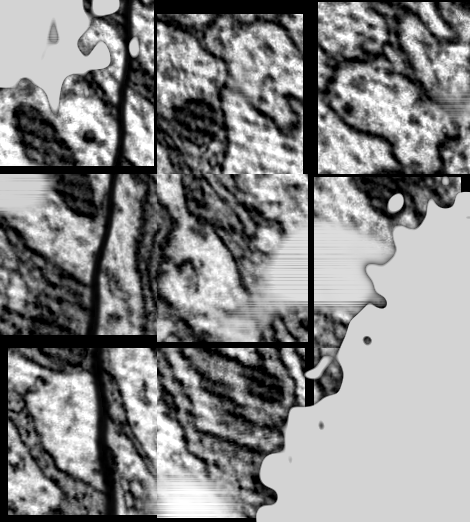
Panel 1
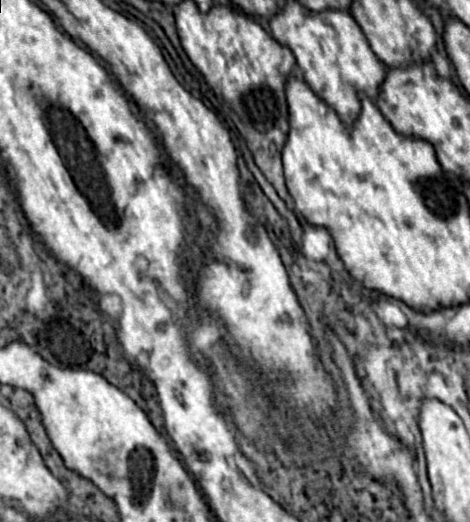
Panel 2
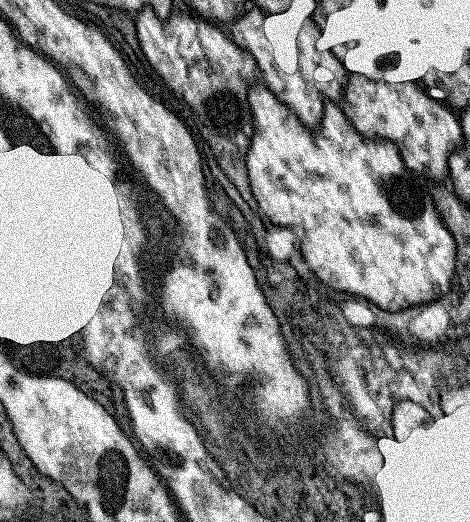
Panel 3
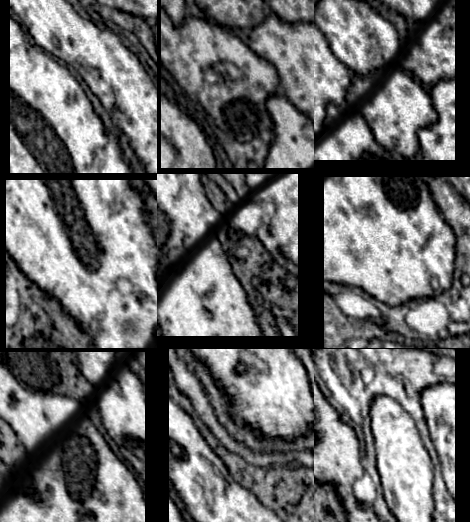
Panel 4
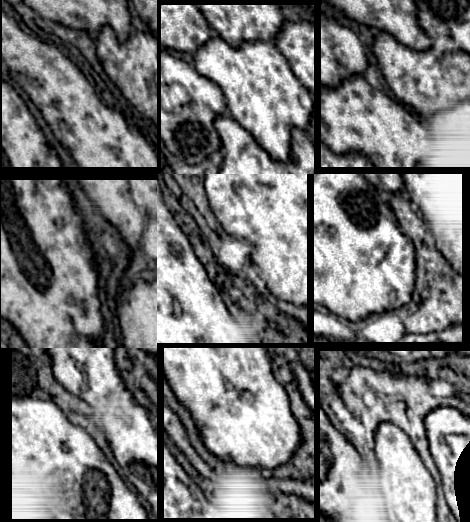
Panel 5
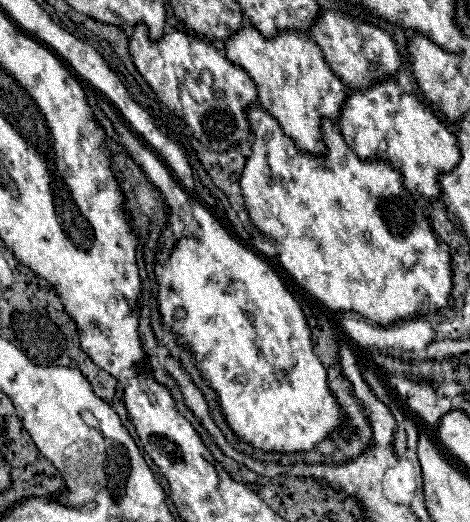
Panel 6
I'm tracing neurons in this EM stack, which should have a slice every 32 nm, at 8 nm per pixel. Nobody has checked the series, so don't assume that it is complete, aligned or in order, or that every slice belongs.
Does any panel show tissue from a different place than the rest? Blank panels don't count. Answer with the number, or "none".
none

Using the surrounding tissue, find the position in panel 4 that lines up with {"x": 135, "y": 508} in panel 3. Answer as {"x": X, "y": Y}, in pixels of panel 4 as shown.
{"x": 108, "y": 499}

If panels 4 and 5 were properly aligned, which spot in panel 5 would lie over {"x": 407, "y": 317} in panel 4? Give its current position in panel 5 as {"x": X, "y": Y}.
{"x": 367, "y": 330}

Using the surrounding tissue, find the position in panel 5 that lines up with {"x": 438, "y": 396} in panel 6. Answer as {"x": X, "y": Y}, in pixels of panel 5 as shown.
{"x": 426, "y": 398}

